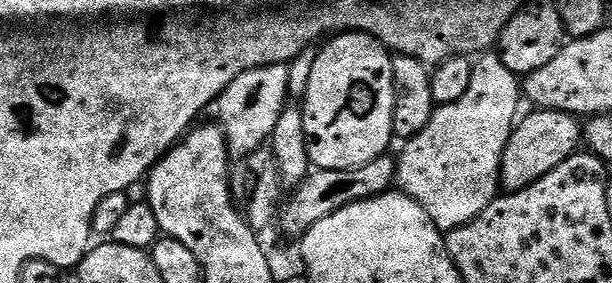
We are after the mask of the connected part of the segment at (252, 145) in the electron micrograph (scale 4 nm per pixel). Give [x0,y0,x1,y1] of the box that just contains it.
[211,63,289,157]

